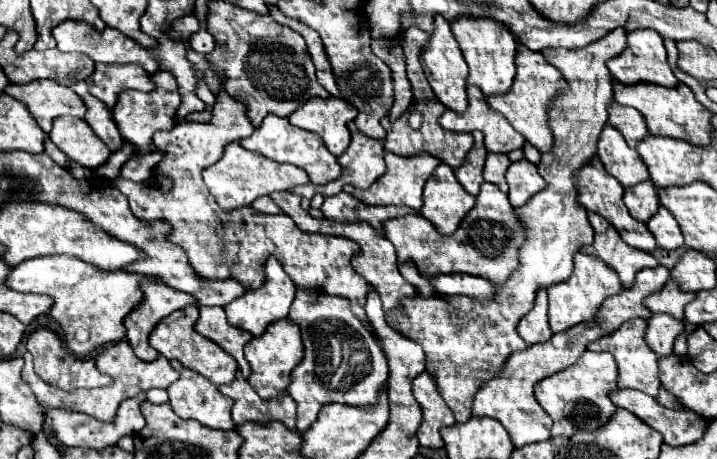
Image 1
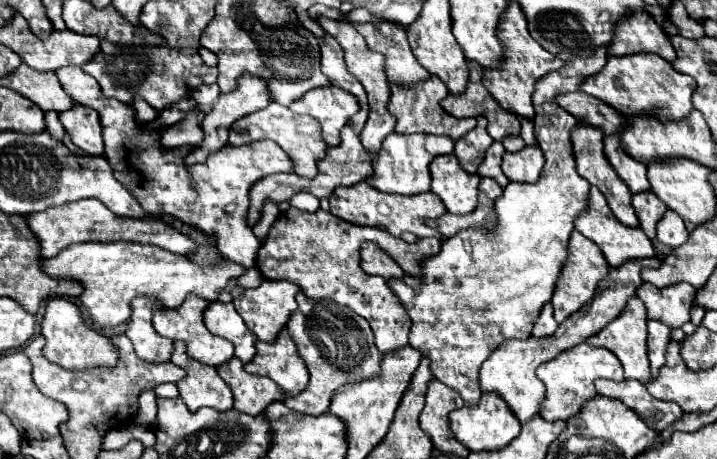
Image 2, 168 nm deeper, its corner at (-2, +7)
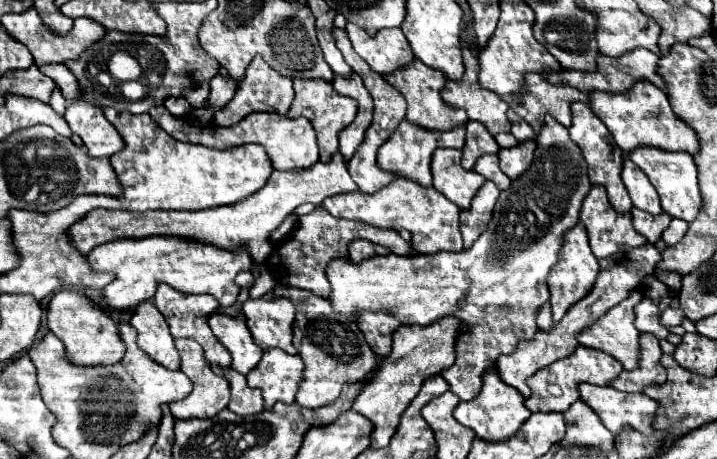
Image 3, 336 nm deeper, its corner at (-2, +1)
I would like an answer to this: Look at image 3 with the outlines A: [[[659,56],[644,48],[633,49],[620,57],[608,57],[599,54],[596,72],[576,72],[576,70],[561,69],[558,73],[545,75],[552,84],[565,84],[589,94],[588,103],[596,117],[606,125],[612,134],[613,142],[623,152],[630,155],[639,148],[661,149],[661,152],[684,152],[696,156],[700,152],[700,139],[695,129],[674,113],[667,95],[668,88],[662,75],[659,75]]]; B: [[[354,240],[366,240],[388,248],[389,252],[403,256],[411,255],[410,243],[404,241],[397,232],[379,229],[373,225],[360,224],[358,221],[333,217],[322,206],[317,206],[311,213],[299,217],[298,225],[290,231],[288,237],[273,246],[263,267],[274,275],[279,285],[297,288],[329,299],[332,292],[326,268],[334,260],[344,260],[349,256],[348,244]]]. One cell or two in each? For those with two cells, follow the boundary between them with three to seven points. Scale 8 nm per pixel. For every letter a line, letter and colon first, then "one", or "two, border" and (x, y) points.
A: two, border (666, 92), (647, 80), (640, 79), (623, 92), (608, 94), (595, 91), (590, 95)
B: one

